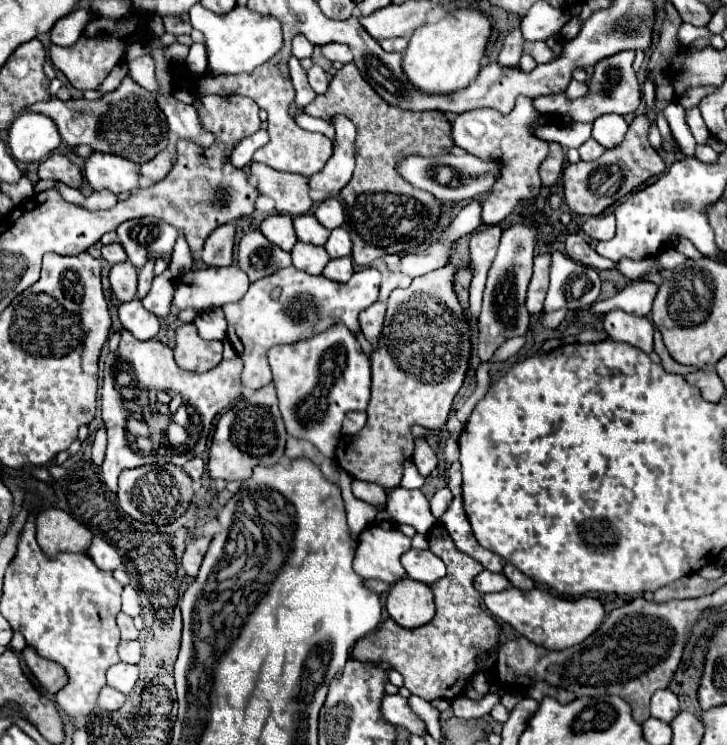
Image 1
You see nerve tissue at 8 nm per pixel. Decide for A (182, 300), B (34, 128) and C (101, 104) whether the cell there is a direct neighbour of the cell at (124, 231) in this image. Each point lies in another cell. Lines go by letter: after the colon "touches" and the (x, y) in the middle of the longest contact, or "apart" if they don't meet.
A: apart
B: apart
C: apart

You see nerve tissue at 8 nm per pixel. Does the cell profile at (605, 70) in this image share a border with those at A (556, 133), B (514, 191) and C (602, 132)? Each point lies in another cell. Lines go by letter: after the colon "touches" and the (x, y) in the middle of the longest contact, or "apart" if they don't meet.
A: touches (581, 122)
B: touches (535, 107)
C: touches (607, 114)

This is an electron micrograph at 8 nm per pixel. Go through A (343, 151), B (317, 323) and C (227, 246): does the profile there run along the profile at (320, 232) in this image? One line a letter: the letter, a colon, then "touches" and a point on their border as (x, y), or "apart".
A: apart
B: apart
C: apart

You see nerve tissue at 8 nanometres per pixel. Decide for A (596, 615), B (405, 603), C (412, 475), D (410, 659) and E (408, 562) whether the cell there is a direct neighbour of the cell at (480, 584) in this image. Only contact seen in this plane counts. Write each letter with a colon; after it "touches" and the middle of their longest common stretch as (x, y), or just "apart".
A: touches (497, 592)
B: apart
C: apart
D: touches (473, 583)
E: apart

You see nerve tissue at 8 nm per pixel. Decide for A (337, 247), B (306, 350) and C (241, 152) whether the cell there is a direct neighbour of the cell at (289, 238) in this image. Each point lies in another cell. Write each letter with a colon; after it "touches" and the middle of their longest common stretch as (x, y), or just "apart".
A: apart
B: apart
C: apart

